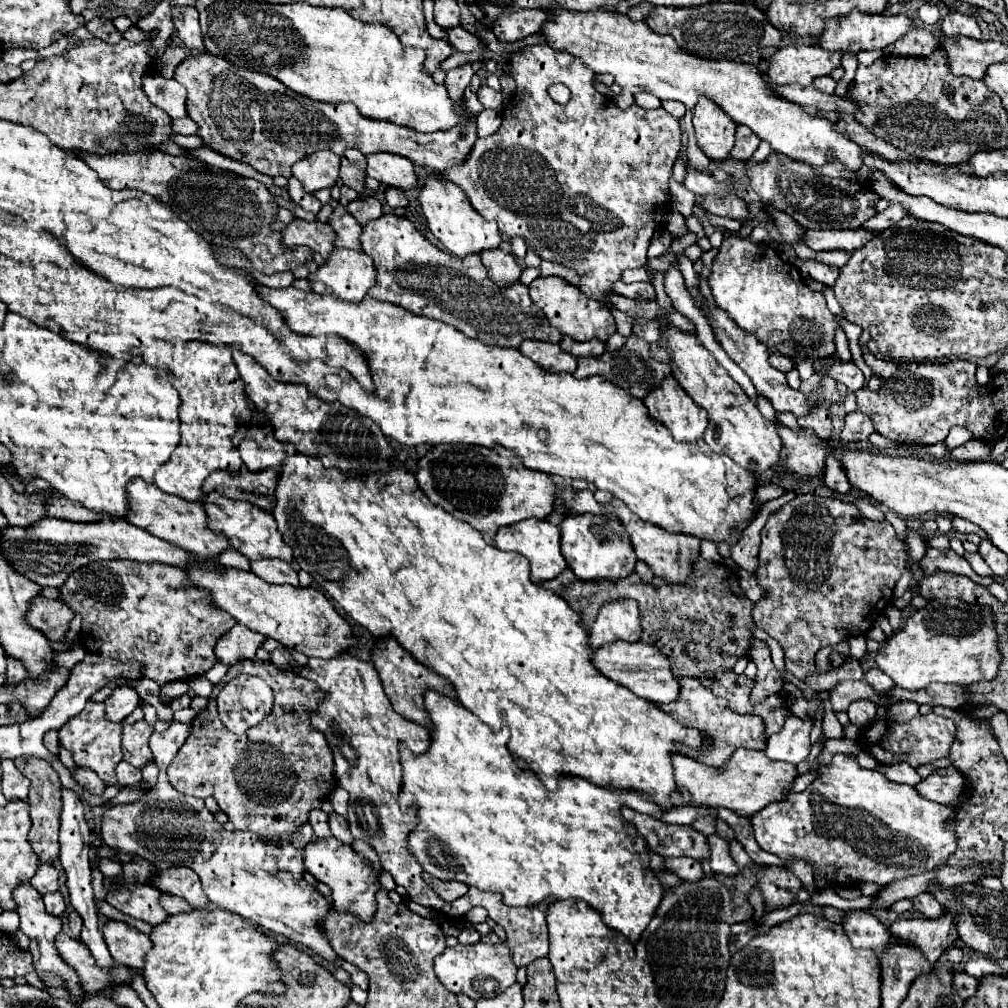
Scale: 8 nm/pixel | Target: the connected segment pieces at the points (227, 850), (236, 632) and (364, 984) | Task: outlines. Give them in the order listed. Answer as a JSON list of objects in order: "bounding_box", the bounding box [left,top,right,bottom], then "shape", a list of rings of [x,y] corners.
[{"bounding_box":[102,721,338,961],"shape":[[[172,721],[170,729],[166,729],[164,733],[154,733],[150,737],[150,745],[152,745],[152,753],[154,753],[154,761],[160,765],[166,763],[164,771],[160,769],[160,777],[154,789],[146,791],[142,795],[140,801],[136,803],[128,803],[128,805],[116,805],[112,809],[108,809],[104,813],[102,819],[102,839],[108,847],[118,849],[122,853],[132,853],[132,855],[140,855],[142,859],[150,861],[152,865],[156,865],[158,869],[168,869],[168,867],[190,867],[192,871],[198,873],[200,881],[202,881],[202,889],[208,895],[210,903],[238,913],[246,919],[250,919],[252,923],[260,925],[262,929],[282,935],[294,943],[300,943],[304,947],[310,947],[316,955],[320,955],[326,961],[338,961],[338,953],[332,949],[328,937],[322,931],[322,921],[326,919],[326,915],[330,913],[330,903],[312,887],[304,881],[304,847],[316,841],[316,835],[310,827],[310,823],[302,825],[298,831],[284,835],[284,837],[258,837],[252,831],[226,831],[216,819],[214,815],[206,809],[202,799],[196,797],[188,797],[178,793],[168,777],[166,777],[166,769],[170,765],[170,761],[174,759],[174,755],[178,753],[178,749],[184,745],[186,737],[190,733],[190,725],[186,723],[178,723]]]},{"bounding_box":[216,625,266,665],"shape":[[[234,625],[216,645],[220,663],[232,665],[242,659],[254,659],[260,645],[266,641],[264,635],[254,633],[242,625]]]},{"bounding_box":[340,963,368,989],"shape":[[[342,963],[340,965],[342,969],[346,969],[348,973],[350,973],[350,977],[352,977],[352,985],[356,985],[356,987],[360,987],[360,989],[368,989],[368,977],[366,977],[366,973],[362,973],[356,965],[352,965],[352,963]]]}]

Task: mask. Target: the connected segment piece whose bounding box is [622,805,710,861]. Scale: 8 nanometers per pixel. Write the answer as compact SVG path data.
M622 807L626 821L646 837L648 847L662 857L692 857L696 861L710 859L708 837L694 831L690 825L668 825L650 815L642 815L630 807Z

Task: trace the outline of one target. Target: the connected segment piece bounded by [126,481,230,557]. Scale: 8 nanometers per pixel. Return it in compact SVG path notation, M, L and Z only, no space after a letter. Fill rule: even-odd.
M134 481L130 485L130 505L134 505L134 513L126 517L130 523L134 523L140 529L146 529L150 535L160 537L164 541L170 541L188 553L194 553L198 557L216 557L224 553L230 543L222 533L214 533L208 527L208 515L202 505L184 501L182 497L174 497L168 493L162 493L156 485L146 485L144 481Z

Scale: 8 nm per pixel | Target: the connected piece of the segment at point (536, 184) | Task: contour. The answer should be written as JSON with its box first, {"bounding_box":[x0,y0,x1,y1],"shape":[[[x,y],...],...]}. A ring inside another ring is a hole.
{"bounding_box":[444,43,682,303],"shape":[[[544,43],[514,53],[508,65],[516,81],[516,93],[502,113],[500,129],[486,139],[478,139],[468,159],[448,169],[444,177],[466,193],[484,219],[496,219],[502,233],[518,235],[542,259],[574,269],[582,277],[582,293],[606,303],[604,295],[612,293],[610,285],[620,279],[624,269],[644,267],[650,239],[672,205],[668,179],[682,145],[680,123],[662,107],[642,109],[632,105],[626,111],[620,109],[610,97],[594,89],[590,69]],[[552,83],[570,87],[572,97],[566,105],[558,105],[548,95]]]}

